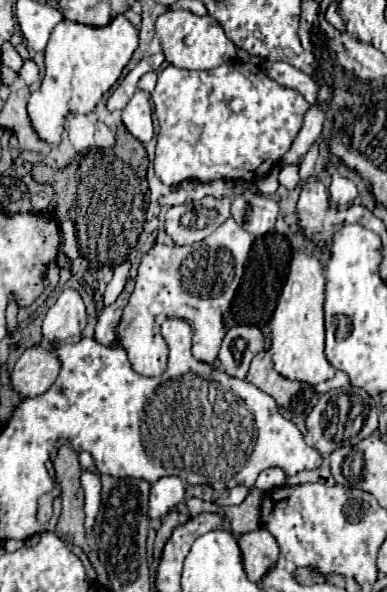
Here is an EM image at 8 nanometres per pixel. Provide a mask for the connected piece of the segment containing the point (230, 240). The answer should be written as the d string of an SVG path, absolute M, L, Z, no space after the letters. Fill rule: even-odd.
M229 217L217 231L199 243L187 247L155 245L137 269L137 283L119 323L119 343L127 351L133 369L141 375L155 377L167 367L167 345L159 333L159 325L167 317L183 319L193 329L193 355L213 365L225 337L223 313L241 283L243 267L249 257L253 237Z

